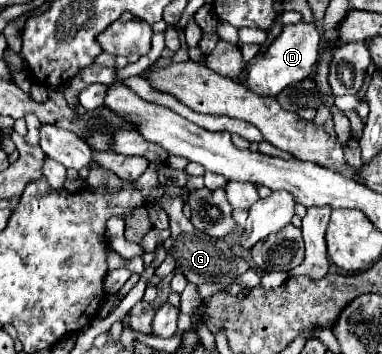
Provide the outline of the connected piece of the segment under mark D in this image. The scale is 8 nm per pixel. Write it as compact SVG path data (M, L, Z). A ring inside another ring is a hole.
M292 23L286 25L284 31L276 37L270 49L264 55L256 55L250 63L246 63L246 89L258 95L272 95L276 97L286 87L308 79L318 63L322 33L314 23Z

